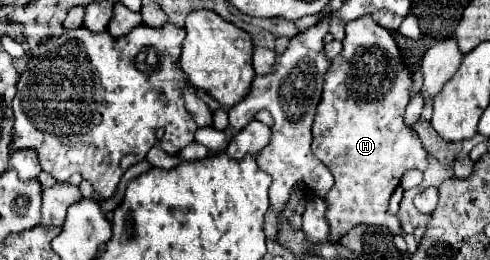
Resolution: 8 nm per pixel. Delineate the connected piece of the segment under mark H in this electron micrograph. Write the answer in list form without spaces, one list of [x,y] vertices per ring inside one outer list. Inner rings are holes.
[[[362,16],[346,24],[346,38],[342,44],[342,52],[332,60],[332,68],[326,74],[322,100],[318,104],[318,112],[312,126],[312,152],[330,168],[336,180],[334,188],[326,196],[326,220],[330,226],[330,242],[338,242],[346,232],[350,232],[358,224],[386,226],[396,234],[400,230],[400,220],[388,214],[388,200],[400,184],[400,178],[406,170],[426,170],[428,166],[428,154],[422,148],[418,134],[406,128],[402,120],[410,98],[408,90],[412,86],[412,74],[402,64],[402,56],[392,34],[386,28],[378,26],[372,20],[372,16]]]

